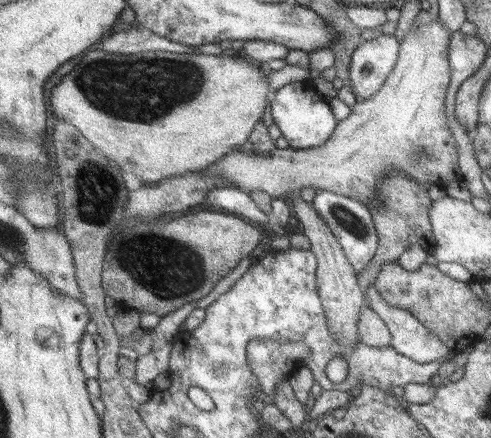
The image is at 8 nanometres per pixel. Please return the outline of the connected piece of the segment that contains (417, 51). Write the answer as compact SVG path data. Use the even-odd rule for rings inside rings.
M440 18L426 24L414 22L400 44L398 64L388 80L372 98L358 100L352 106L351 114L346 120L338 121L337 128L325 144L312 149L275 146L268 155L235 150L202 172L222 176L243 193L263 190L273 198L286 201L291 193L301 188L314 188L346 195L369 206L378 184L392 170L408 174L423 186L435 184L445 190L454 180L460 180L457 152L433 152L455 150L453 136L447 136L449 120L445 120L445 94L451 72L447 62L449 34Z

